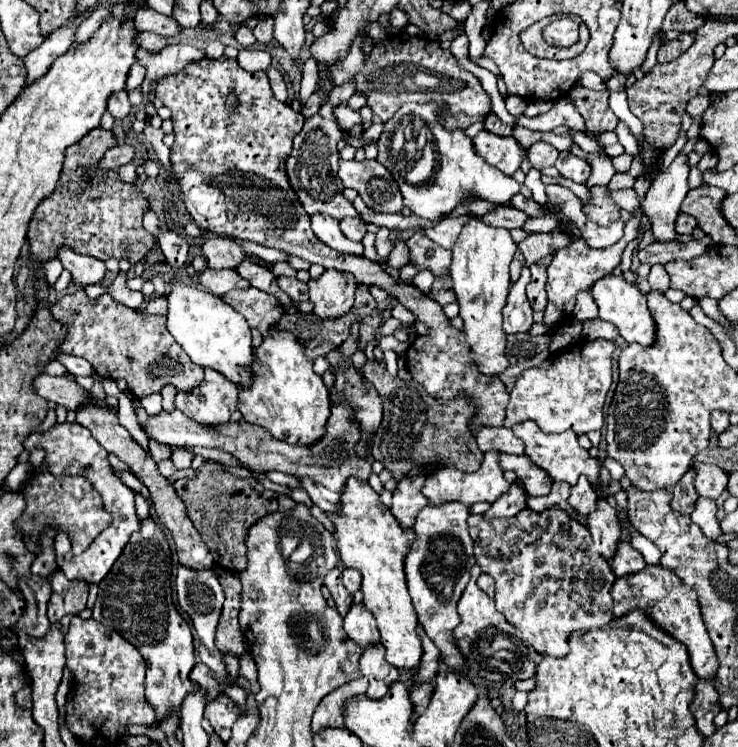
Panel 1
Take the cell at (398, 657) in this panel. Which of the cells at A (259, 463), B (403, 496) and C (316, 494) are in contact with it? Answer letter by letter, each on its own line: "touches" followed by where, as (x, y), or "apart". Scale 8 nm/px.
A: touches (353, 477)
B: touches (397, 520)
C: touches (336, 505)

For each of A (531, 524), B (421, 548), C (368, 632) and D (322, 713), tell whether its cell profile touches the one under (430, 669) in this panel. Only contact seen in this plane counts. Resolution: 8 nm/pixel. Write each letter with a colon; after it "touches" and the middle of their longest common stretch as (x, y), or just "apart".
A: apart
B: touches (431, 640)
C: apart
D: apart

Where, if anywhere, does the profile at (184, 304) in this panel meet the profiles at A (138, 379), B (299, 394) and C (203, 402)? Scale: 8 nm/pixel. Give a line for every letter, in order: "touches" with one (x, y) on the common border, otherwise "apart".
A: touches (180, 346)
B: touches (237, 311)
C: touches (224, 376)

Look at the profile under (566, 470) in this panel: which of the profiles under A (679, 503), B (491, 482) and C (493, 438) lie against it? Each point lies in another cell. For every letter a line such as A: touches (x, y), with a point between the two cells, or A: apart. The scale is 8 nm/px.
A: apart
B: apart
C: touches (519, 439)

